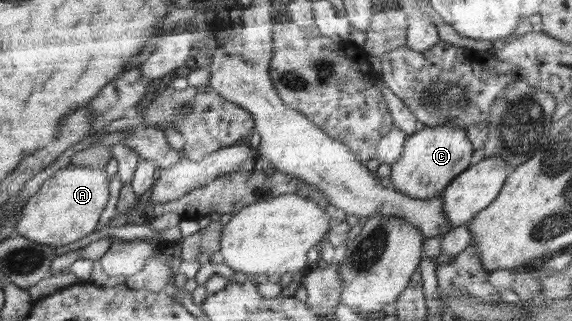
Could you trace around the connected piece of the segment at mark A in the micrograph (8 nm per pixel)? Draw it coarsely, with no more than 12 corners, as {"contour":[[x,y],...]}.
{"contour":[[69,165],[22,209],[16,235],[53,247],[89,235],[109,175]]}

